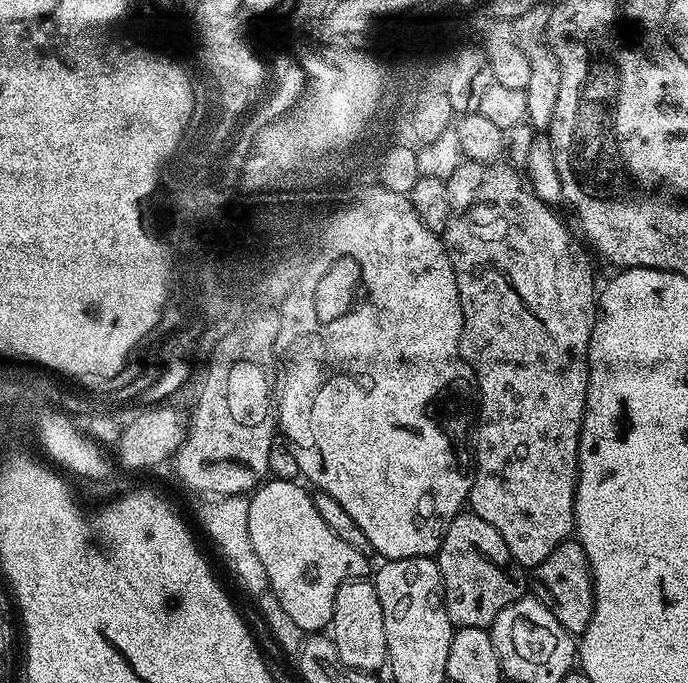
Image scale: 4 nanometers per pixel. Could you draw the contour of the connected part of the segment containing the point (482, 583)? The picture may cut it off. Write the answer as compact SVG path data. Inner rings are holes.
M471 510L461 511L449 522L440 544L438 563L440 580L444 583L446 614L456 628L491 629L498 614L529 591L525 569L513 560L510 550L506 550L502 534Z

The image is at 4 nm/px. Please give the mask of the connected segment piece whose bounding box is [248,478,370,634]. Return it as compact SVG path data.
M265 479L248 500L248 525L250 546L254 546L254 554L262 558L269 589L277 596L283 610L290 614L291 621L304 634L323 633L332 623L334 598L338 590L347 580L358 580L369 575L369 557L358 554L354 546L342 542L342 538L338 538L338 534L334 534L334 530L330 530L330 526L322 522L318 510L314 510L312 492L296 480Z

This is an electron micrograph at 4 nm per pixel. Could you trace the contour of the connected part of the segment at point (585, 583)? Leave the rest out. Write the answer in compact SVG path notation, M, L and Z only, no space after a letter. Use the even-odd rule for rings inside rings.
M569 538L562 541L542 563L534 569L536 580L544 589L538 592L538 599L548 605L554 618L574 638L584 635L586 626L594 614L594 590L592 589L592 571L586 558L586 550L582 550L580 541Z

